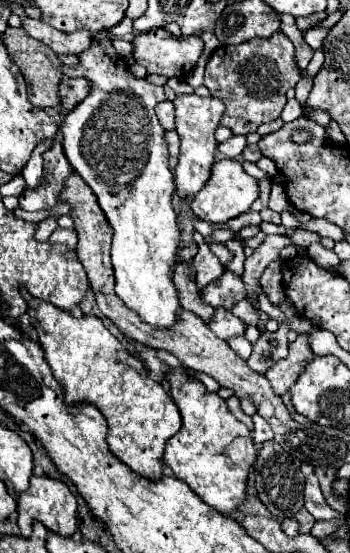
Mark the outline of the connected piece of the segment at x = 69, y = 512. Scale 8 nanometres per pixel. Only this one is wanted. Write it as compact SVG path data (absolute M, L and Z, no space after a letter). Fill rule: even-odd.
M32 477L28 491L18 497L18 527L22 537L32 535L32 523L40 521L52 533L60 533L62 537L72 537L78 529L76 525L76 497L70 493L68 485L62 481L54 481L50 477Z

